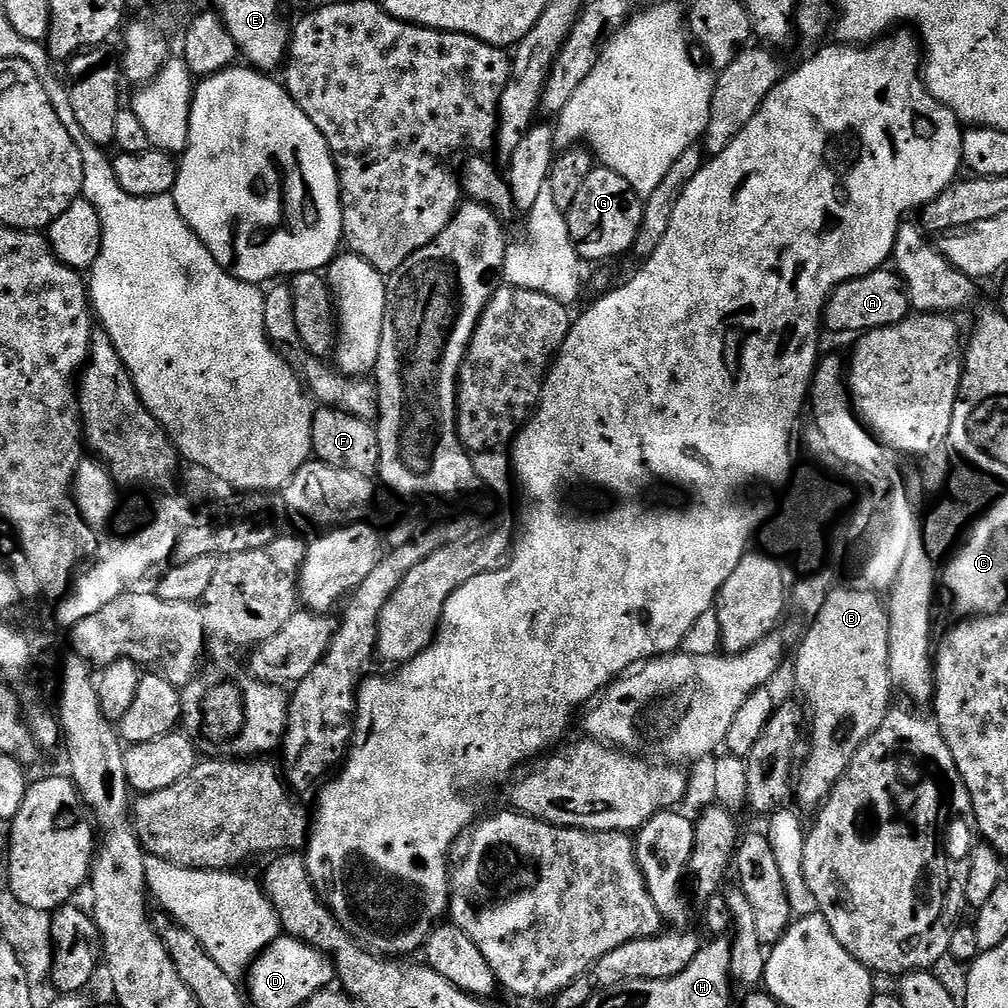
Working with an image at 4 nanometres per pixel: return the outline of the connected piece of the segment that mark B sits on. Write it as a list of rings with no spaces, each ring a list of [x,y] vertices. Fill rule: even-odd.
[[[836,586],[833,587],[832,592],[826,598],[826,602],[822,602],[816,617],[809,623],[812,625],[809,626],[808,633],[805,634],[804,641],[800,644],[800,653],[796,656],[796,684],[800,687],[801,694],[804,695],[802,704],[806,709],[807,719],[810,721],[806,728],[806,751],[803,753],[802,763],[799,765],[798,775],[794,780],[794,800],[795,803],[801,804],[801,806],[799,805],[801,809],[819,809],[820,805],[828,799],[833,786],[844,776],[850,762],[854,758],[854,754],[876,733],[878,726],[882,726],[886,714],[893,707],[892,693],[894,694],[894,687],[891,682],[890,666],[888,665],[888,659],[890,658],[890,618],[888,617],[888,607],[889,605],[877,593],[871,590],[865,590],[860,586],[857,586],[857,588],[840,588],[840,586]]]

